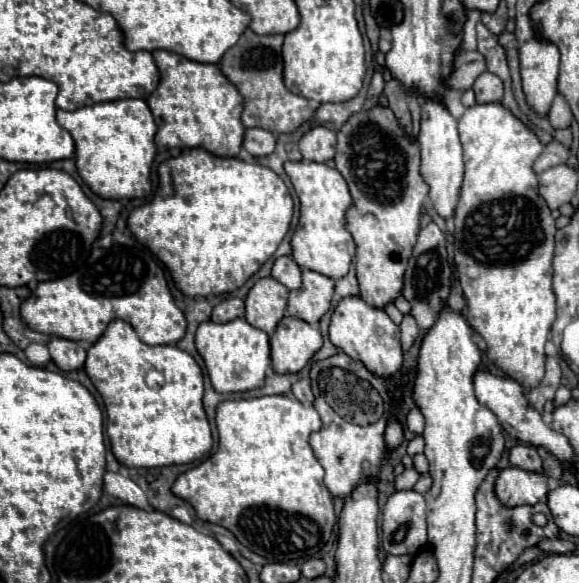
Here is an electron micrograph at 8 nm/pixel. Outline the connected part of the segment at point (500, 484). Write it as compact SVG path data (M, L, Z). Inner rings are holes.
M510 466L498 474L494 482L494 494L506 508L544 502L548 494L546 476Z

